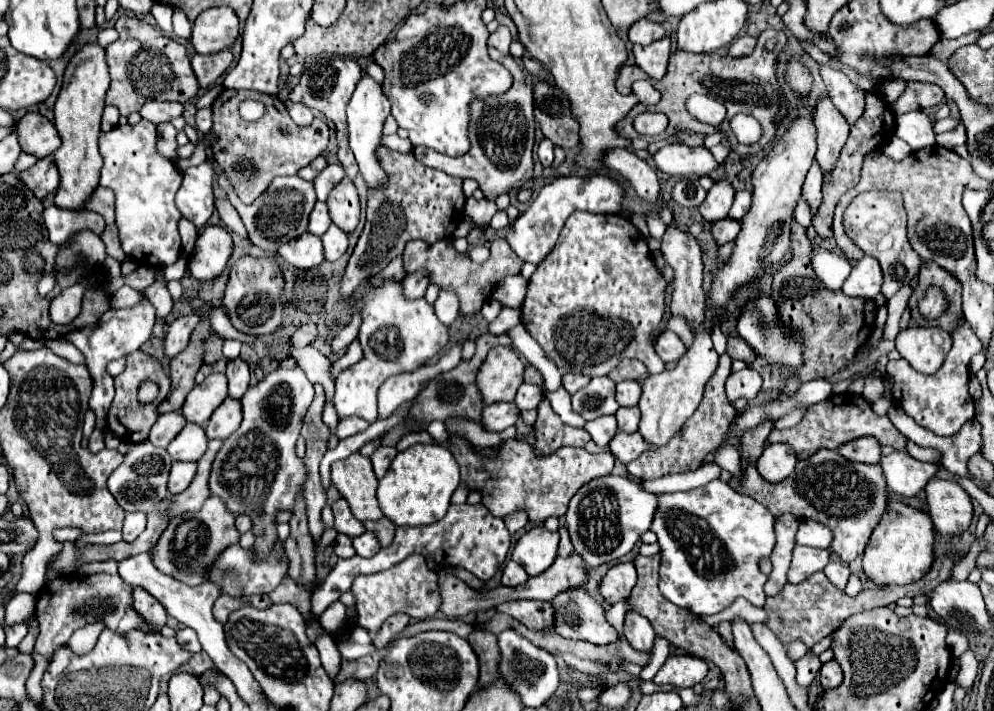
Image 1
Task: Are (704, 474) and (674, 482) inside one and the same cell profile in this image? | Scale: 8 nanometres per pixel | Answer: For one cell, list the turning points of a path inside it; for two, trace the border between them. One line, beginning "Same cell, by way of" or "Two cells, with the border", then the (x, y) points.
Same cell, by way of (689, 480)

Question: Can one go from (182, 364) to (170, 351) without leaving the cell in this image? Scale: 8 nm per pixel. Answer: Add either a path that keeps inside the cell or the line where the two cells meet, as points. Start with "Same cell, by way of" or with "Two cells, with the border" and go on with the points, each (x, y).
Two cells, with the border (170, 360), (185, 350), (185, 347), (189, 344), (191, 333), (199, 324), (200, 317)

